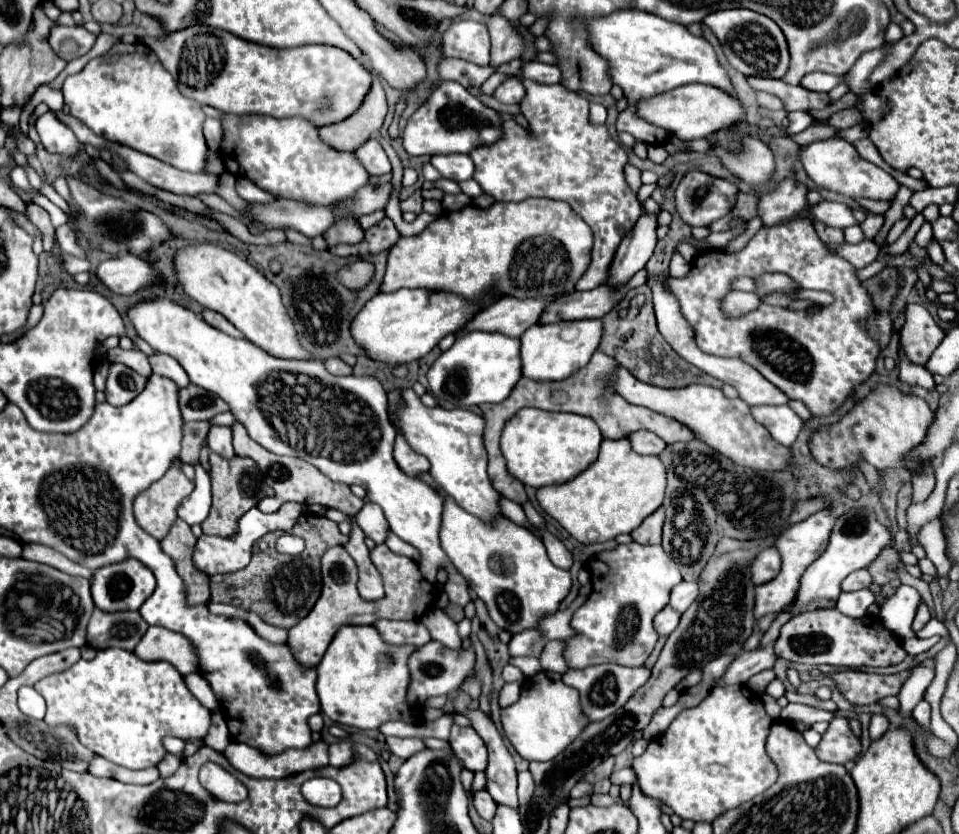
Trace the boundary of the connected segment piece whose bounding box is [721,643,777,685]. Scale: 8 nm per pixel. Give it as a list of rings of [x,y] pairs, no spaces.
[[[773,643],[765,647],[757,647],[753,651],[743,651],[727,669],[725,677],[721,679],[723,685],[745,685],[747,679],[755,673],[765,669],[773,669],[777,655],[773,651]]]

